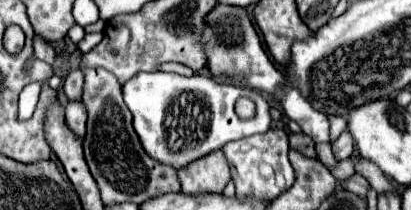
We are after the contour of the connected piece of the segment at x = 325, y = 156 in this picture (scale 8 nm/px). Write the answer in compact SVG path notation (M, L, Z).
M318 143L316 145L316 153L318 153L318 159L324 163L324 165L336 165L336 159L332 157L332 149L328 143Z

